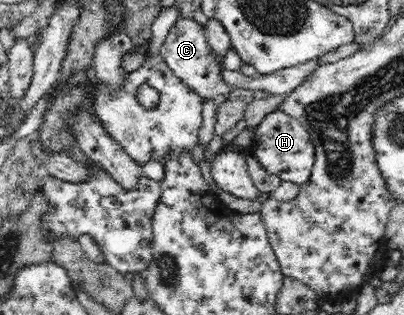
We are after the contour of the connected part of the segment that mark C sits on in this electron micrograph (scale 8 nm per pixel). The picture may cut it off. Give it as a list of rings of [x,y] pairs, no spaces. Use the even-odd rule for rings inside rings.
[[[193,17],[178,18],[169,29],[166,39],[159,47],[159,53],[164,57],[174,74],[187,87],[198,94],[203,103],[214,103],[214,121],[216,112],[229,99],[234,90],[233,85],[225,79],[225,57],[209,43],[206,29]]]

